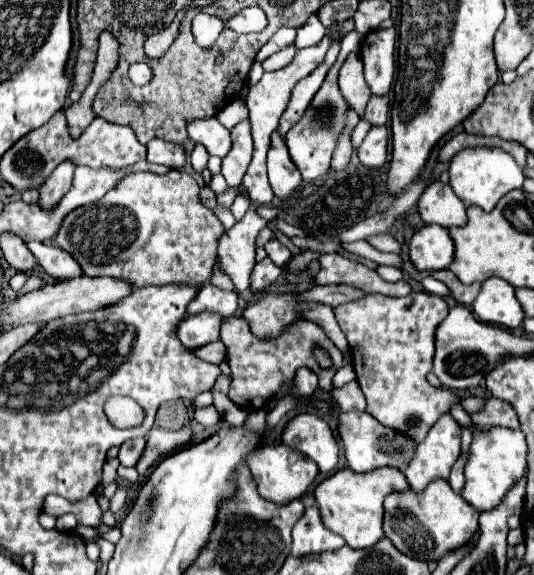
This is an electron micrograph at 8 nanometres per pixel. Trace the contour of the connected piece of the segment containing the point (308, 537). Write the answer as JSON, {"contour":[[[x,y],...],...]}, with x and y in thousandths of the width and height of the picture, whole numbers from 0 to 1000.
{"contour":[[[577,883],[547,922],[547,963],[569,967],[599,957],[629,957],[644,950],[644,936],[618,925],[599,897],[596,883]]]}

